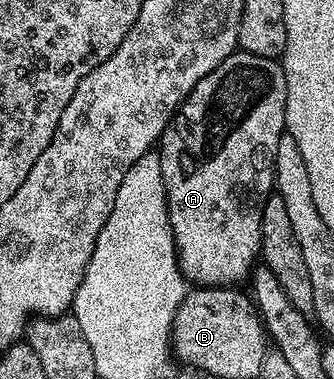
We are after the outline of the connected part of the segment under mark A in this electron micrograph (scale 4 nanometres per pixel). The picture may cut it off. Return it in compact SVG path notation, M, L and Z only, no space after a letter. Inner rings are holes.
M239 49L225 57L213 73L197 81L171 124L163 130L157 154L165 177L167 208L179 253L179 269L192 284L230 287L252 274L261 255L261 213L275 185L277 145L287 126L286 104L287 82L282 62Z

